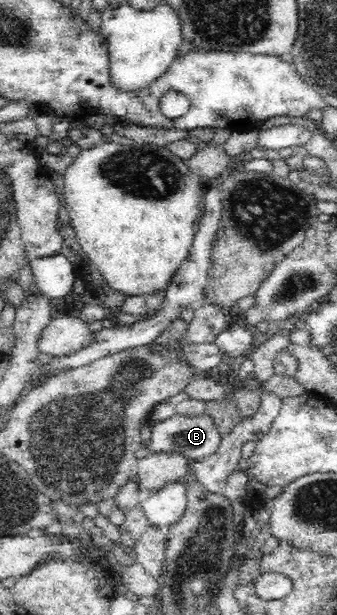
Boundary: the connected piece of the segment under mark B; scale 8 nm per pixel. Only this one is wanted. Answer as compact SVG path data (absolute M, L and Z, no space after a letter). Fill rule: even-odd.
M208 411L200 414L200 416L182 416L182 414L174 412L174 416L153 425L150 444L137 451L135 456L138 460L152 454L152 452L178 452L184 454L189 461L195 462L215 454L221 444L221 433Z

